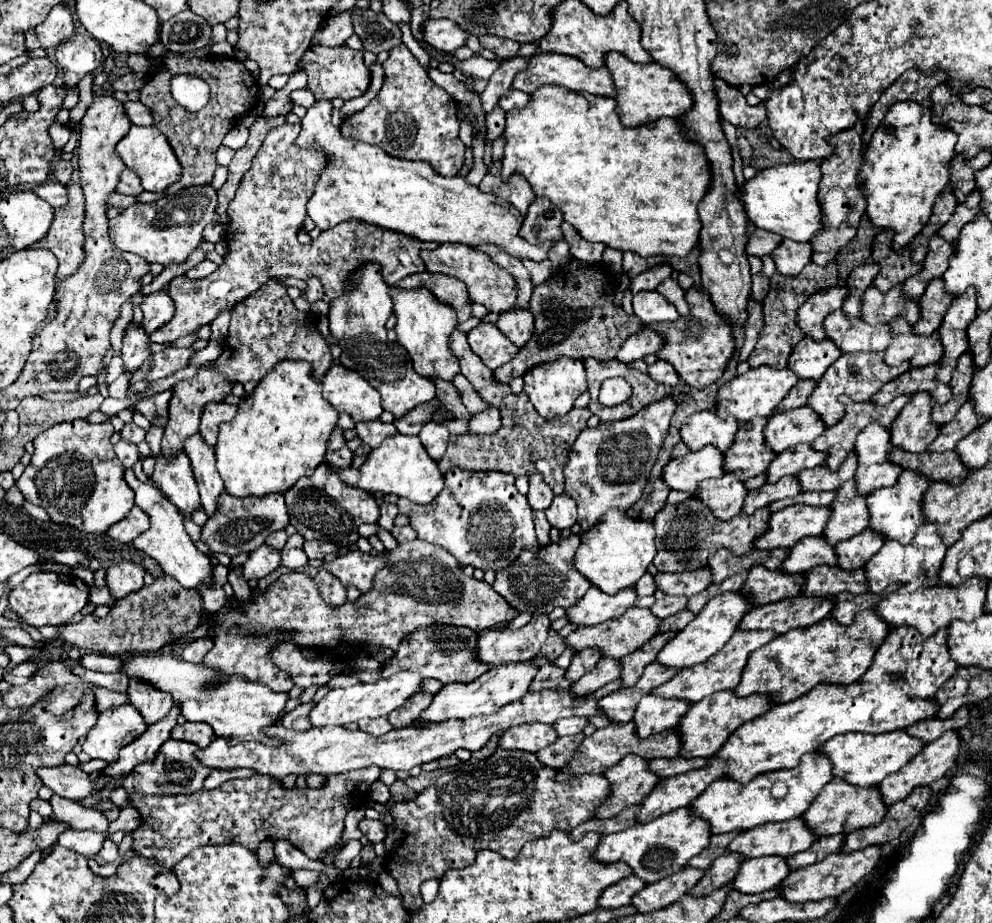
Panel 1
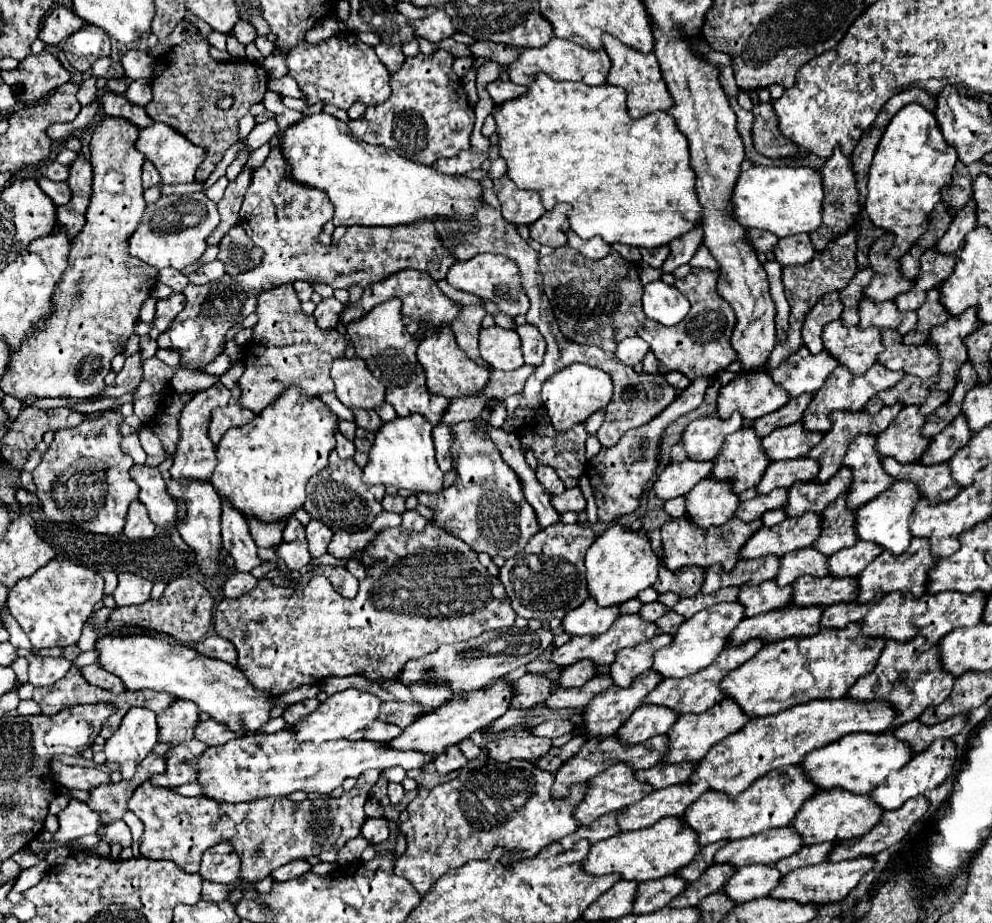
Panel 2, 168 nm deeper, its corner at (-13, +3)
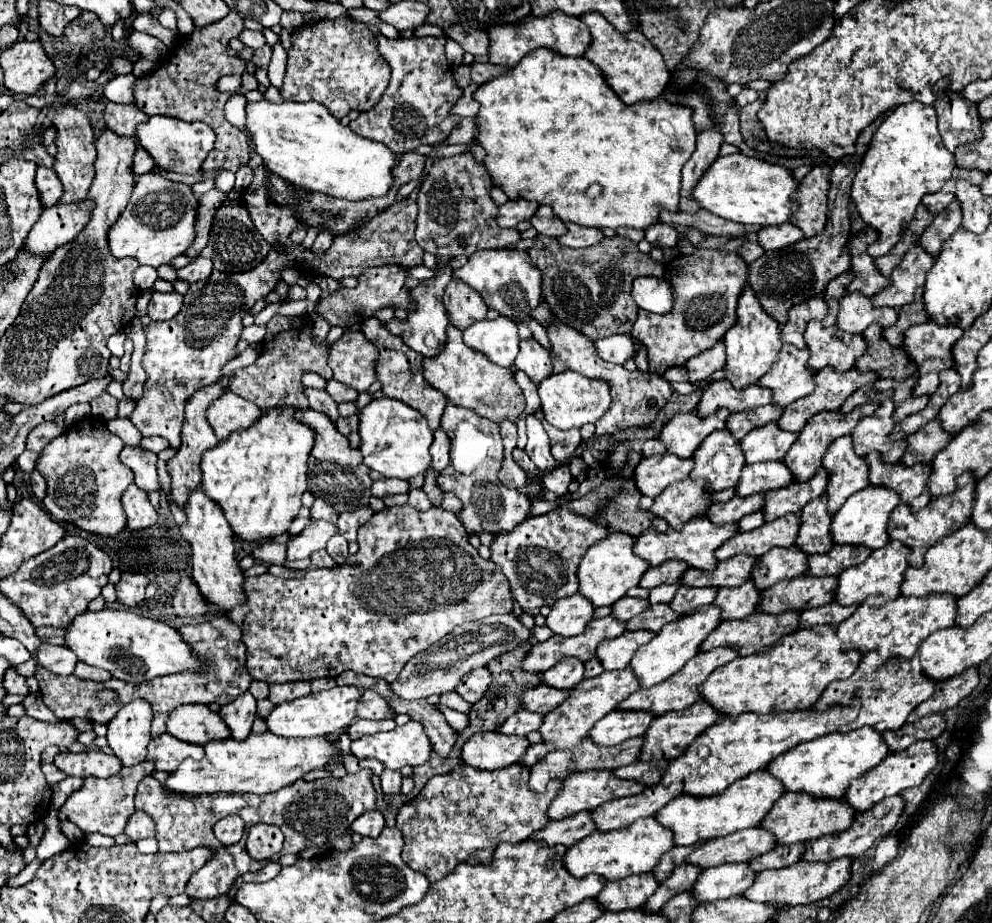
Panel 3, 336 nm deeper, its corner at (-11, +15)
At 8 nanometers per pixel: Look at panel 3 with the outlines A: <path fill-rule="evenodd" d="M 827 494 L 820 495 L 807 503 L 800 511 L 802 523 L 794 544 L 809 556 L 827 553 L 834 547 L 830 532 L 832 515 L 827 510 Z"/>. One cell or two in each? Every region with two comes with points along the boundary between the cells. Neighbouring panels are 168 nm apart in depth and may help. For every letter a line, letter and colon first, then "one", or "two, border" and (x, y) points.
A: one

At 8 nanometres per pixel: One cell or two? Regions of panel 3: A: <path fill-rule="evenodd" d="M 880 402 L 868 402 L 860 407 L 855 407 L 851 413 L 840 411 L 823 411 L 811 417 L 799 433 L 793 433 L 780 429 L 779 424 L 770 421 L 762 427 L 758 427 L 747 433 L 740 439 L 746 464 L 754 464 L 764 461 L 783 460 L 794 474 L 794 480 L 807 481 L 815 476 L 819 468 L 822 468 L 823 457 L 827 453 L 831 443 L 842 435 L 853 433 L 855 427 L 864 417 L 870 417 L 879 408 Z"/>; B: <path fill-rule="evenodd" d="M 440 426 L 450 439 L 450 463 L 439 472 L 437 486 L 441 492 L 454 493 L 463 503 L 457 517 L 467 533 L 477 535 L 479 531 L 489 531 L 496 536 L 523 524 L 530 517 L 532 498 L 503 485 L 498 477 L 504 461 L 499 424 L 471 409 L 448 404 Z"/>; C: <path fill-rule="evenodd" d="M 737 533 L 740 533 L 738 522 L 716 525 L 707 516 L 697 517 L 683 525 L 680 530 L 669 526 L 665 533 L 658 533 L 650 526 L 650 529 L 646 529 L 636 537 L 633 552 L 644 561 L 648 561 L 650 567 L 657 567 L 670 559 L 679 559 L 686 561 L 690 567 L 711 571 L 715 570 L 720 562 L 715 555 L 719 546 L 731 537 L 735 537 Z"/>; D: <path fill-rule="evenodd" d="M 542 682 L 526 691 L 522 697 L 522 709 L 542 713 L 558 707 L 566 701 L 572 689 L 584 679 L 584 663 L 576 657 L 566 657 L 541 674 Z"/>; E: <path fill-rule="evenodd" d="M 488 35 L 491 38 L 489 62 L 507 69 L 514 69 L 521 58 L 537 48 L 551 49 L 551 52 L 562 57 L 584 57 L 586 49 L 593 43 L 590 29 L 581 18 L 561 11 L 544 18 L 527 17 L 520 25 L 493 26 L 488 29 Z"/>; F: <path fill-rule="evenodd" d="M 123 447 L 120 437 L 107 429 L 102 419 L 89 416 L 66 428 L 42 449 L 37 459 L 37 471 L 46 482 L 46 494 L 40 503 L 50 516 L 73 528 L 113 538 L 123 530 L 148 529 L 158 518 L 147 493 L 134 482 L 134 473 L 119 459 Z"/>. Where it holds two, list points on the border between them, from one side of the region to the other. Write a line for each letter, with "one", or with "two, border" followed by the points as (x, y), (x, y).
A: two, border (798, 433), (796, 439), (782, 457), (783, 459)
B: one
C: one
D: two, border (541, 682), (552, 687), (571, 689)
E: one
F: two, border (134, 482), (122, 492), (120, 498), (125, 514), (126, 527)

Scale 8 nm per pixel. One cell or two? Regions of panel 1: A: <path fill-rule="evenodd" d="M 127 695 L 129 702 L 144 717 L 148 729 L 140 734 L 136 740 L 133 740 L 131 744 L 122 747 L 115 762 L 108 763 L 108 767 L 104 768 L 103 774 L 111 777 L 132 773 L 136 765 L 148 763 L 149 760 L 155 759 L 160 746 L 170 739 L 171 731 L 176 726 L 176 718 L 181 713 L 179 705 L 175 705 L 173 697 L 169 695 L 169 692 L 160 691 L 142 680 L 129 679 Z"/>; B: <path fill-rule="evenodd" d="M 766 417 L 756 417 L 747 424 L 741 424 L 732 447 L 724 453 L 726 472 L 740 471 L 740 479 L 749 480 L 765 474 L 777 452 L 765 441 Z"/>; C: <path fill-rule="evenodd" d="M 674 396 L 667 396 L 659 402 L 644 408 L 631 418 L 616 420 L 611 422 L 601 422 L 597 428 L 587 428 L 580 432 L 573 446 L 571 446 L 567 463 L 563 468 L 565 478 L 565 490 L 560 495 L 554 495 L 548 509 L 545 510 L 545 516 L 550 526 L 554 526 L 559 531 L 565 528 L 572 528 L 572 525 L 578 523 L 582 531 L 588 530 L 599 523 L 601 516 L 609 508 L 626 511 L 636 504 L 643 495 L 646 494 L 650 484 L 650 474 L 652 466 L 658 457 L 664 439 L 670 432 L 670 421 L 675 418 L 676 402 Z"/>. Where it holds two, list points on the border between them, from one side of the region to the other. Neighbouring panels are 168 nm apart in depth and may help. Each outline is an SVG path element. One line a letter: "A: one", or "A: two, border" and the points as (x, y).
A: two, border (174, 705), (162, 719), (158, 719), (148, 725)
B: one
C: two, border (564, 493), (569, 495), (575, 502), (577, 522)

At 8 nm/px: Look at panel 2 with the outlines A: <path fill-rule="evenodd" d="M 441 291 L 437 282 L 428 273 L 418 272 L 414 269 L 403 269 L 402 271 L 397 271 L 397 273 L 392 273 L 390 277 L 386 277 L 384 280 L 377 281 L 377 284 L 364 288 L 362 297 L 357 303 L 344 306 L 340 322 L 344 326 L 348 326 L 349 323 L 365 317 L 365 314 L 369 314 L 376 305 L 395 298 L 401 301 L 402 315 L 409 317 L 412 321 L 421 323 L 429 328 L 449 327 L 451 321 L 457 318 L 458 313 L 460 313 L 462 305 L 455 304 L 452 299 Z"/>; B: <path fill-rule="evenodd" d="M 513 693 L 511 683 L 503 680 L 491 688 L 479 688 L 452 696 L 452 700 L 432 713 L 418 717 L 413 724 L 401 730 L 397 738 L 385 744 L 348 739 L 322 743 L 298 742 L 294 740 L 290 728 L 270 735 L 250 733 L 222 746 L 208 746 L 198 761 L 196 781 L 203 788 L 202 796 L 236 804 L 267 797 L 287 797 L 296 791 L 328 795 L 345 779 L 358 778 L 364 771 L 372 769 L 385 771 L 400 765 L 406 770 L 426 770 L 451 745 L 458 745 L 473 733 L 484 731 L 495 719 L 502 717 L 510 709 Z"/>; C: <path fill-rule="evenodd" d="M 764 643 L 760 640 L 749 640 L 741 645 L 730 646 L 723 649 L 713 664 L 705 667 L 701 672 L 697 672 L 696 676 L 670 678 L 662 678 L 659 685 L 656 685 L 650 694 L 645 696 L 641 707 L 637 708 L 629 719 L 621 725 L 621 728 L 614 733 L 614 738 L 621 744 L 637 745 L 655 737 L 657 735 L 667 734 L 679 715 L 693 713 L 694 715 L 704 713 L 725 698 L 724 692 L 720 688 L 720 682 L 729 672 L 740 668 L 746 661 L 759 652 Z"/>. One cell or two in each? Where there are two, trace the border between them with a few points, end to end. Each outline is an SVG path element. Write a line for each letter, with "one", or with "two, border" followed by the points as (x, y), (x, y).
A: one
B: two, border (384, 746), (396, 750), (411, 750), (425, 753), (429, 757), (429, 761), (421, 769)
C: two, border (643, 704), (649, 703), (665, 706), (678, 715)

